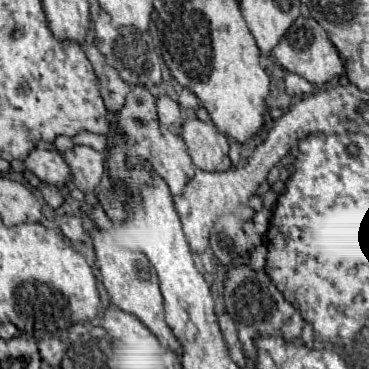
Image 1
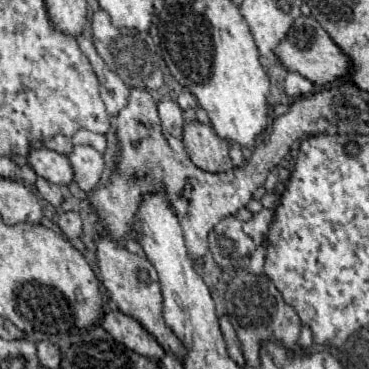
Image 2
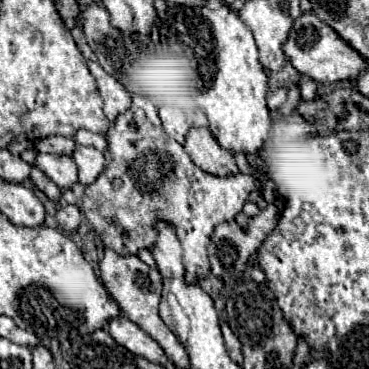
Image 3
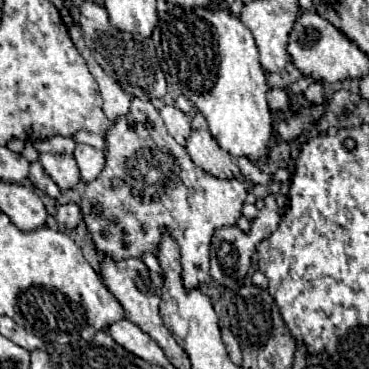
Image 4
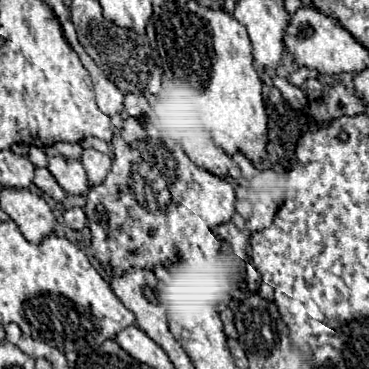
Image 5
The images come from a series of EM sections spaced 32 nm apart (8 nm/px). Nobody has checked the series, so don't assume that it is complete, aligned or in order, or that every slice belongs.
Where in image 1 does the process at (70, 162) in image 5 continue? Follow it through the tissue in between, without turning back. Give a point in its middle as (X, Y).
(48, 166)

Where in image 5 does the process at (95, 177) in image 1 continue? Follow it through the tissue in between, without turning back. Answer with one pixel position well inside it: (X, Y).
(97, 165)

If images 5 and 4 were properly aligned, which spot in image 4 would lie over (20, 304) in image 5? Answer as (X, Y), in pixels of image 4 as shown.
(14, 298)

